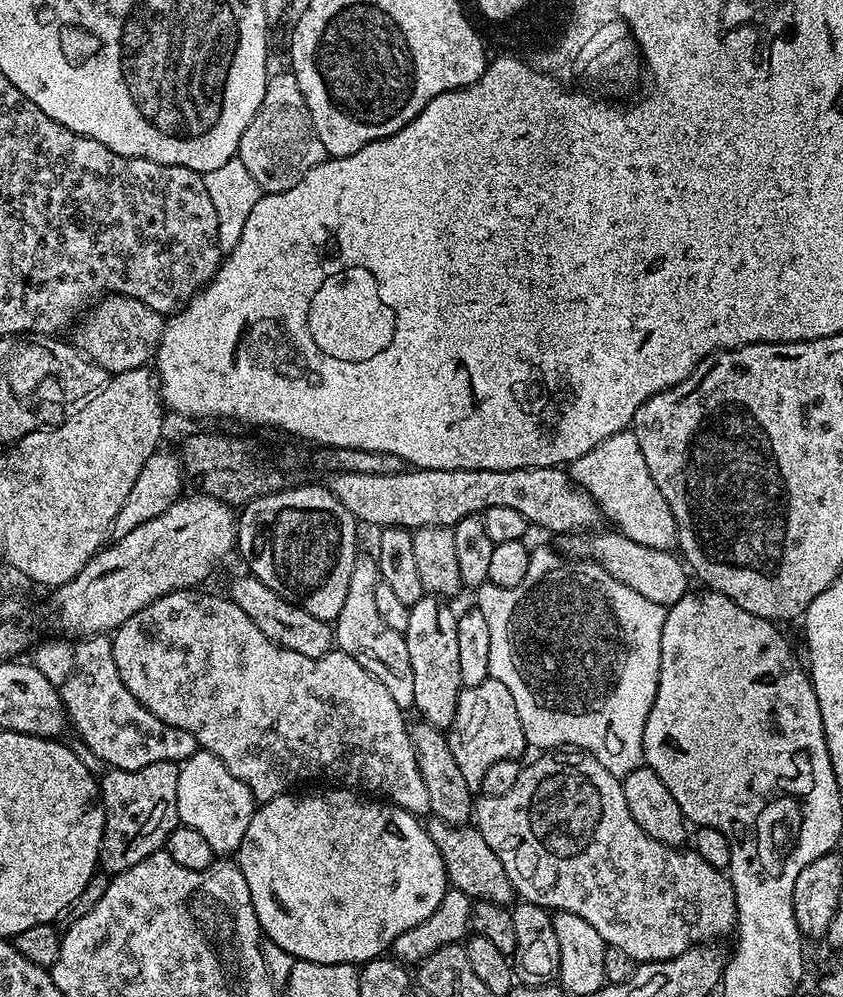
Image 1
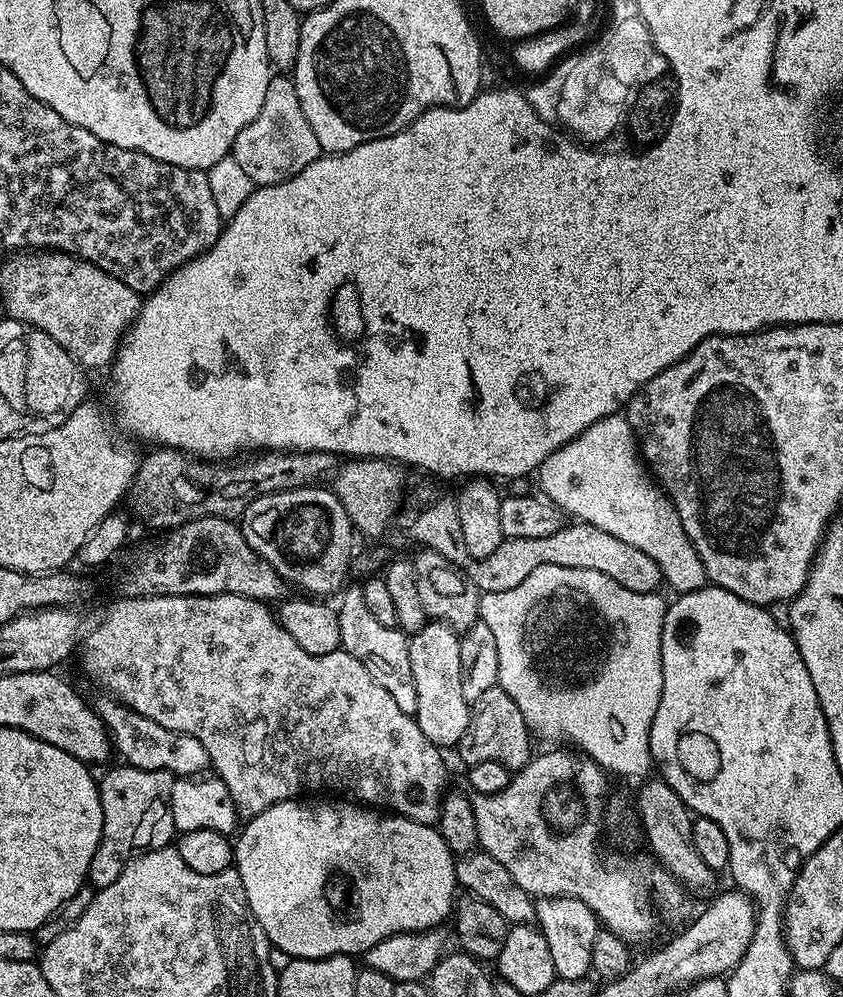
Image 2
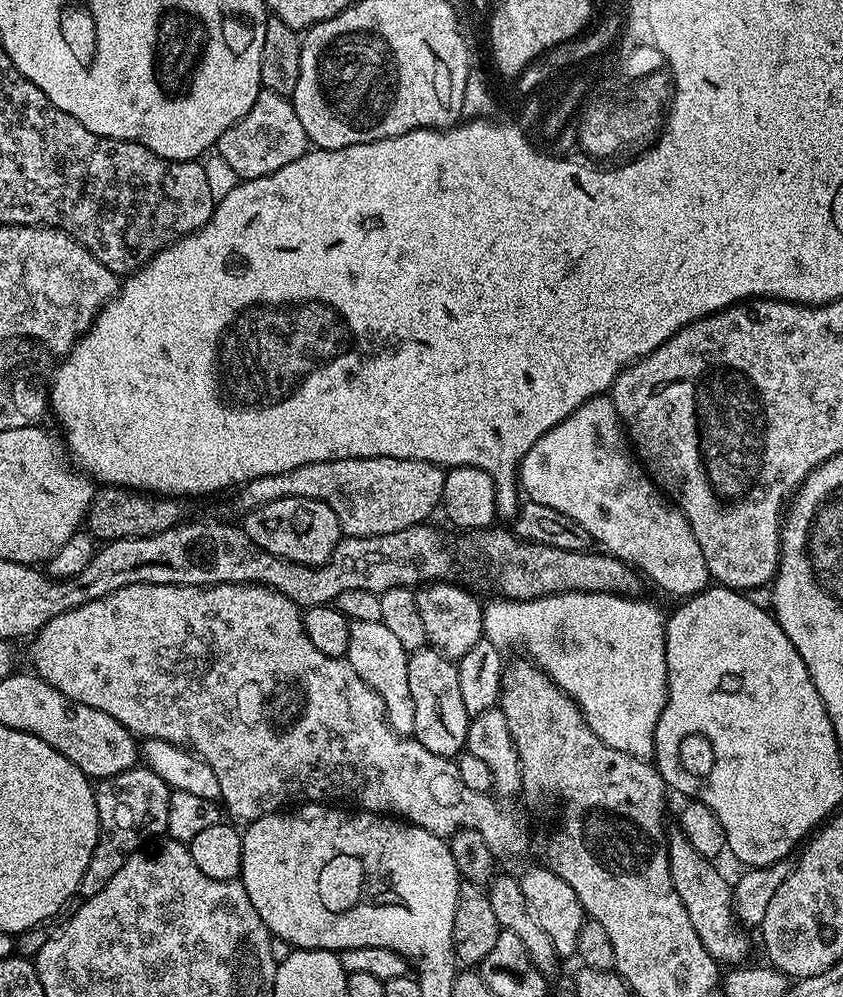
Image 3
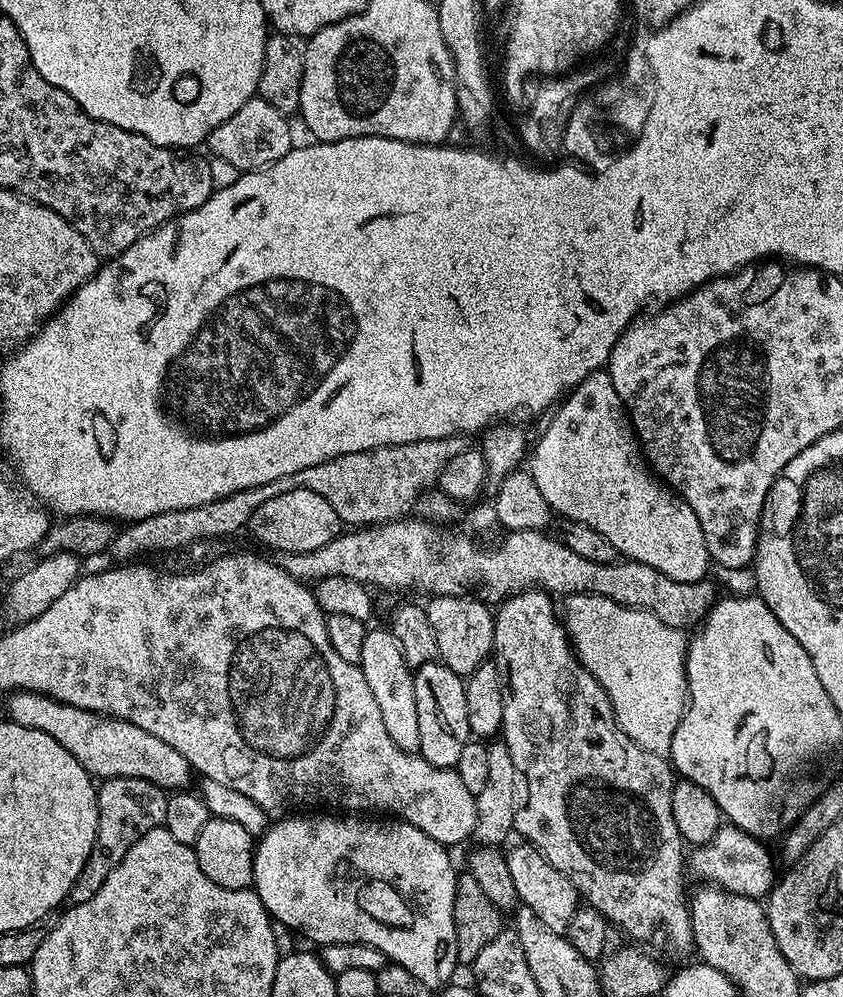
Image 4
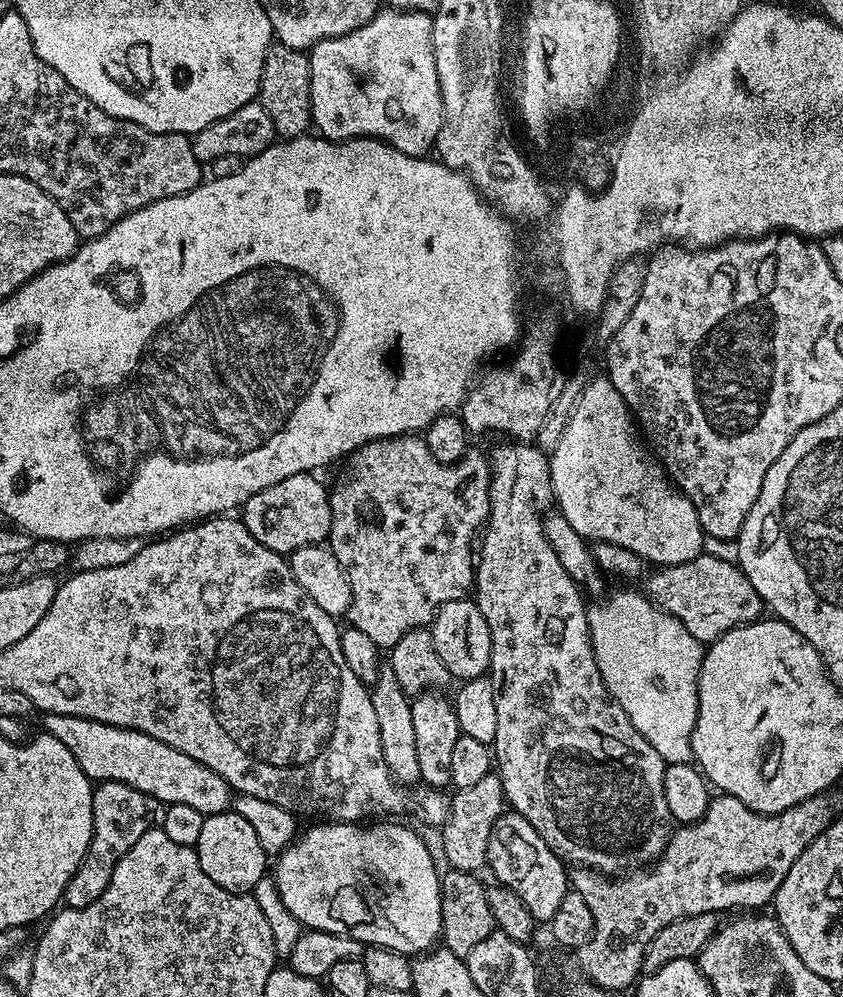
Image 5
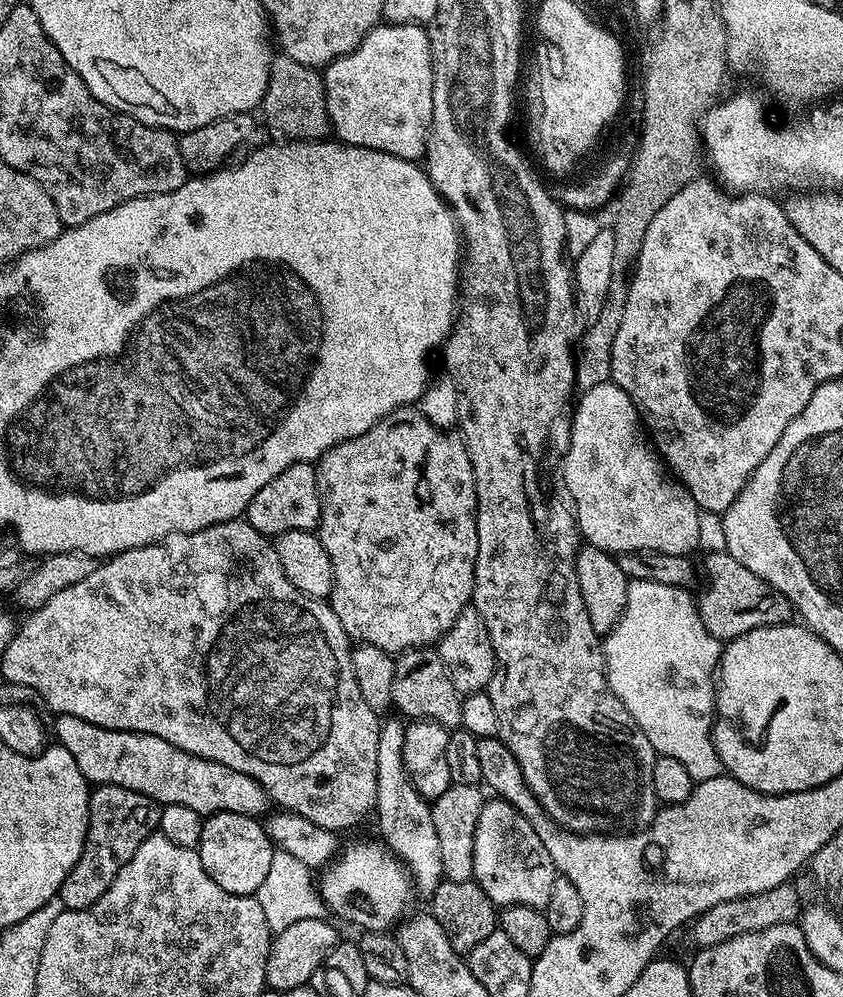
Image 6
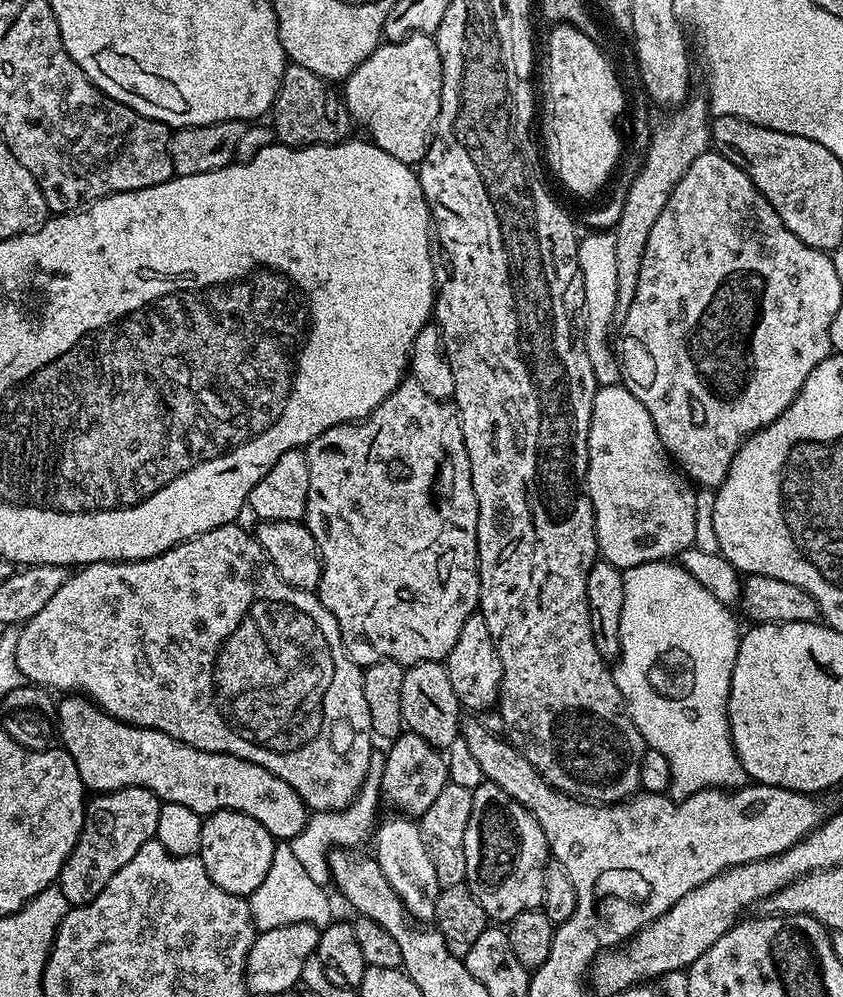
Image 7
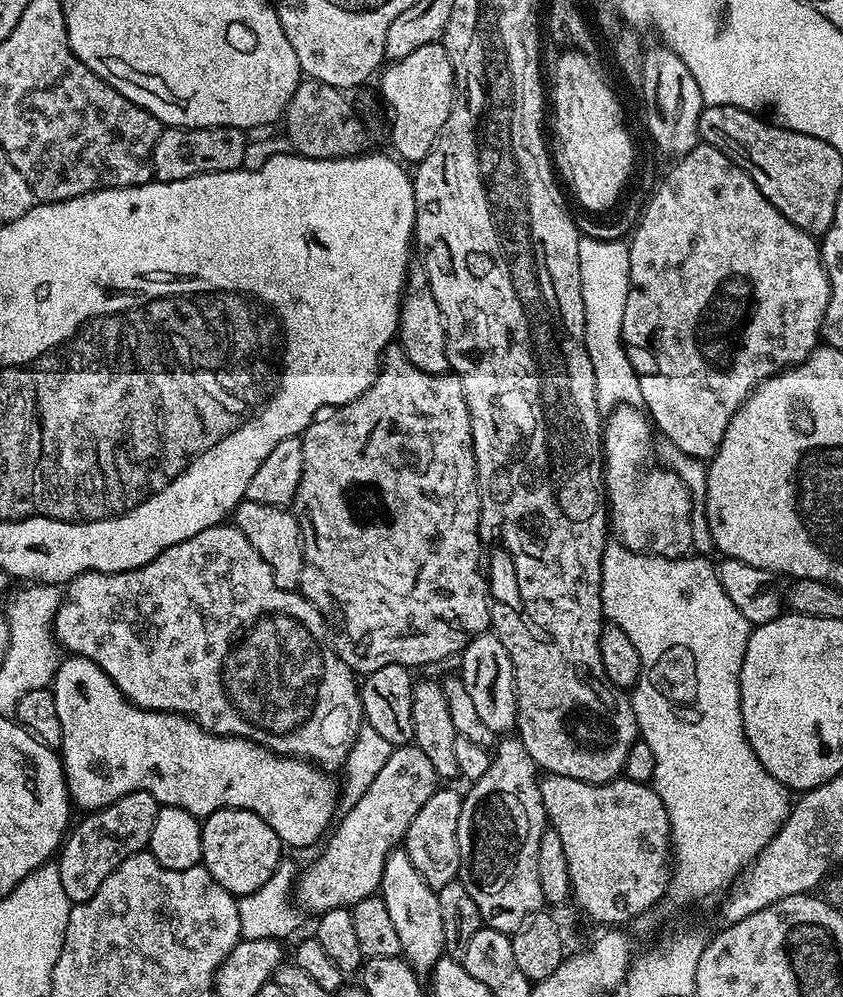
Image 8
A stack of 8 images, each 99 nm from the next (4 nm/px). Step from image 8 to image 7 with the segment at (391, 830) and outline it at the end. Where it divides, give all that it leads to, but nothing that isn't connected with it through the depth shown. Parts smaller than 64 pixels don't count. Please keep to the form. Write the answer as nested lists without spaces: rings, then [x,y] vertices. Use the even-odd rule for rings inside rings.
[[[409,730],[401,732],[387,748],[388,756],[383,757],[384,773],[380,779],[383,799],[387,803],[389,800],[396,807],[393,809],[397,813],[409,818],[419,818],[426,810],[430,810],[434,798],[438,798],[438,794],[442,794],[442,790],[450,782],[445,753]]]

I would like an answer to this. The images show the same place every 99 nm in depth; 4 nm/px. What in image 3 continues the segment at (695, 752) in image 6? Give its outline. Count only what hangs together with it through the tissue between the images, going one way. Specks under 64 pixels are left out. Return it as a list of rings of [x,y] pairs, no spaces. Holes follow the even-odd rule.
[[[559,592],[553,596],[540,596],[536,600],[505,600],[496,598],[492,605],[484,608],[484,635],[487,640],[501,646],[507,644],[524,644],[527,659],[538,668],[543,668],[546,675],[555,682],[568,697],[576,701],[580,712],[586,718],[592,733],[606,746],[614,746],[614,750],[628,752],[648,760],[656,751],[656,727],[658,718],[668,700],[668,667],[666,666],[666,646],[664,633],[666,631],[665,613],[660,613],[652,604],[647,604],[644,598],[631,596],[616,596],[613,592]]]

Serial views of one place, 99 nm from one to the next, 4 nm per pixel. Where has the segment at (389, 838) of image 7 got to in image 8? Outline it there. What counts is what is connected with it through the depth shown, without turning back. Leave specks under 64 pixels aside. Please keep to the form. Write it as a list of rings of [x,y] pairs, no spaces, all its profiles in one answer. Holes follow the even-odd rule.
[[[394,850],[386,858],[386,870],[382,870],[378,892],[386,902],[386,911],[390,914],[394,931],[402,941],[400,950],[404,959],[417,974],[431,973],[432,967],[445,955],[446,942],[446,933],[442,931],[442,909],[438,907],[436,897],[437,889],[431,888],[426,878],[414,870],[414,862],[410,862],[407,852]]]

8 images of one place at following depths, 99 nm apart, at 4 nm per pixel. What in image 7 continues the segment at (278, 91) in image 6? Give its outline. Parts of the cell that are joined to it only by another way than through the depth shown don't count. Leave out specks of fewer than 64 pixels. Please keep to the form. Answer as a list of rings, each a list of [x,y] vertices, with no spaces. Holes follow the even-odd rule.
[[[289,63],[285,67],[270,113],[270,127],[279,143],[308,148],[311,144],[339,144],[353,135],[354,121],[341,93],[328,88],[331,87],[318,74],[306,70],[306,66]]]

